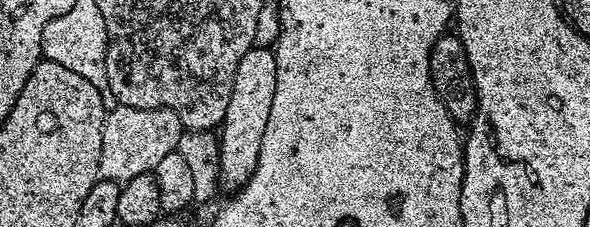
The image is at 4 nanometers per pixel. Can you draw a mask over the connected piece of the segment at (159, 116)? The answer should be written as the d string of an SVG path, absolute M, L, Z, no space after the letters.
M116 104L103 120L99 176L105 181L124 183L137 175L154 173L165 155L178 147L185 134L181 119L172 109L142 109Z

